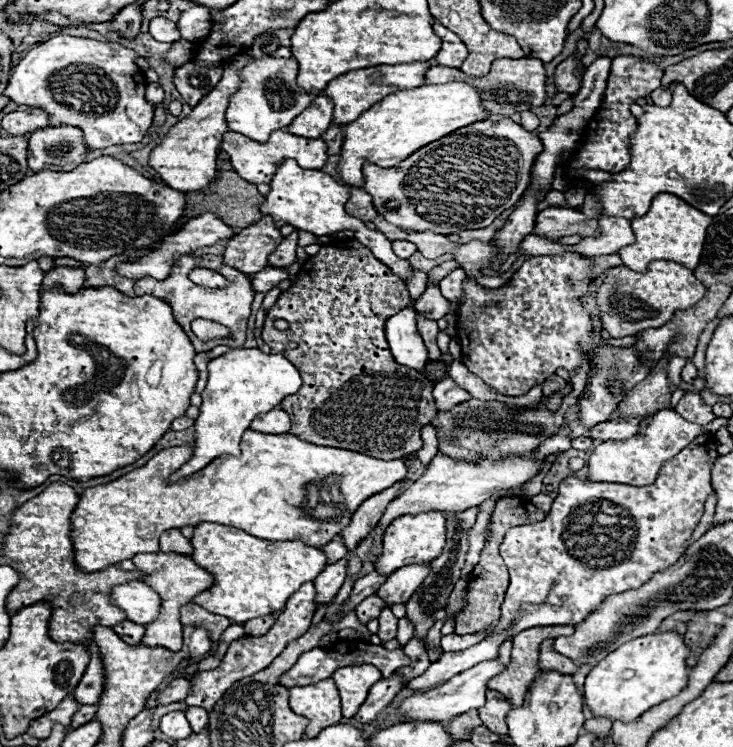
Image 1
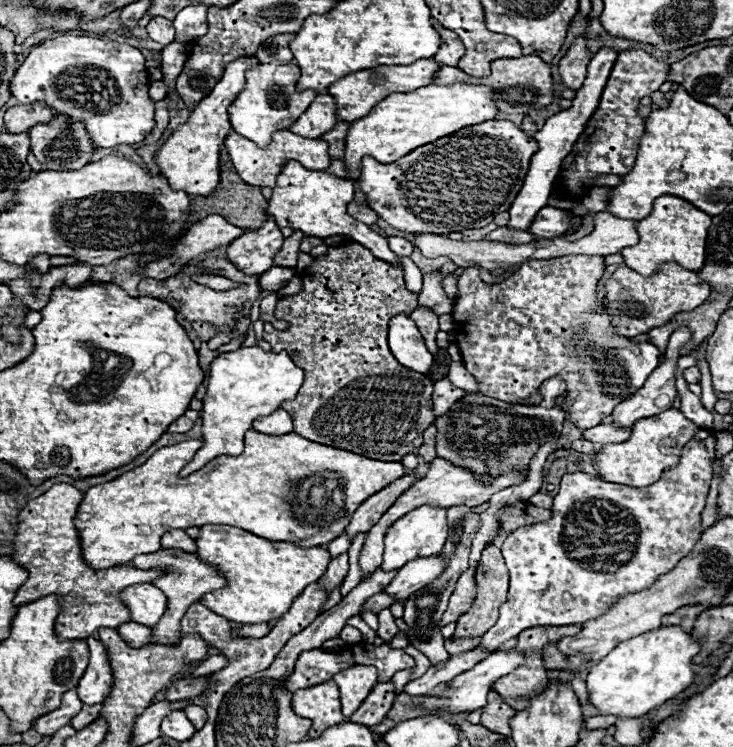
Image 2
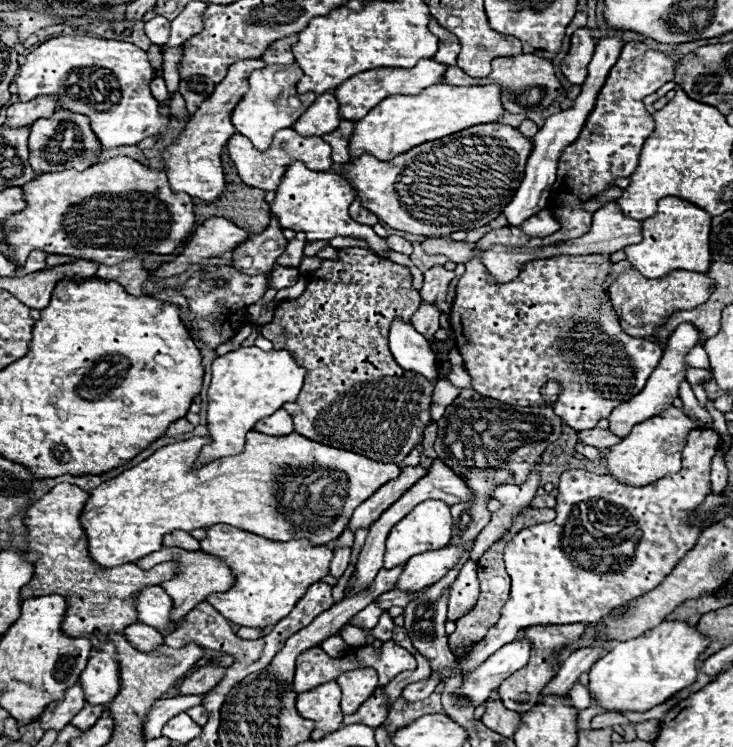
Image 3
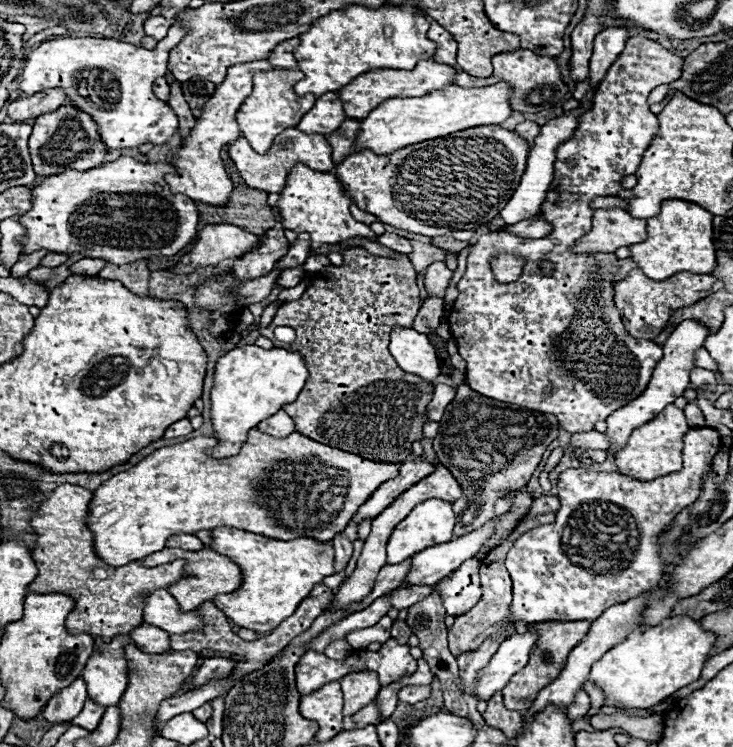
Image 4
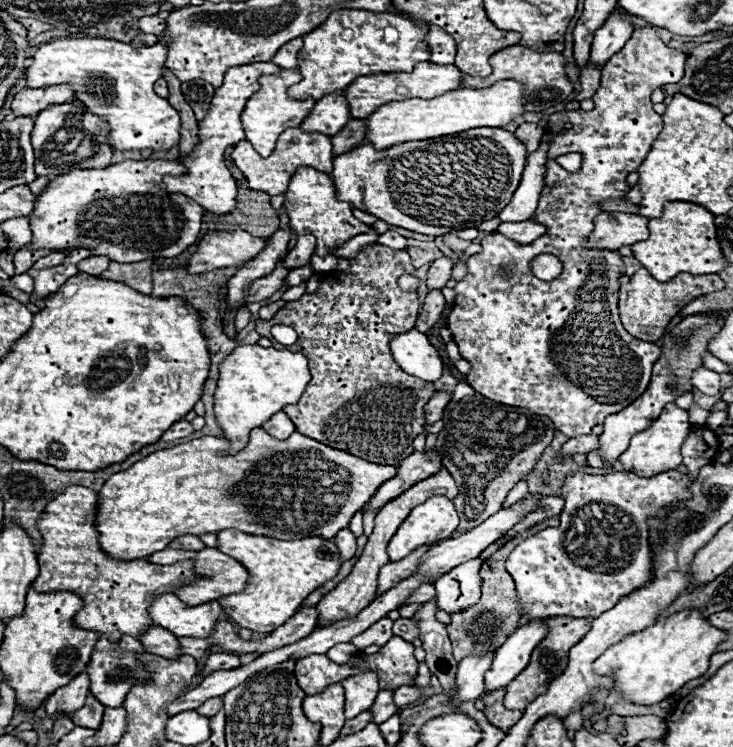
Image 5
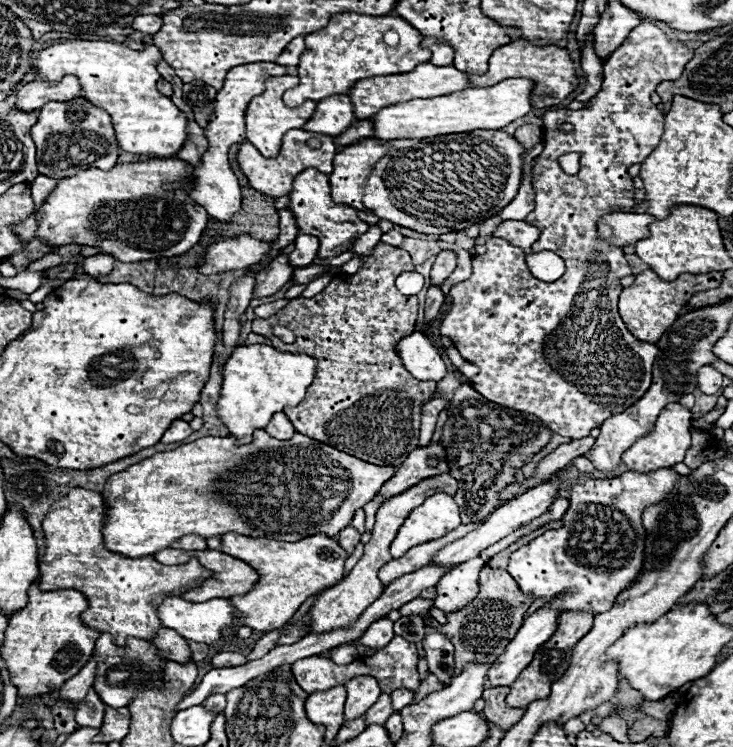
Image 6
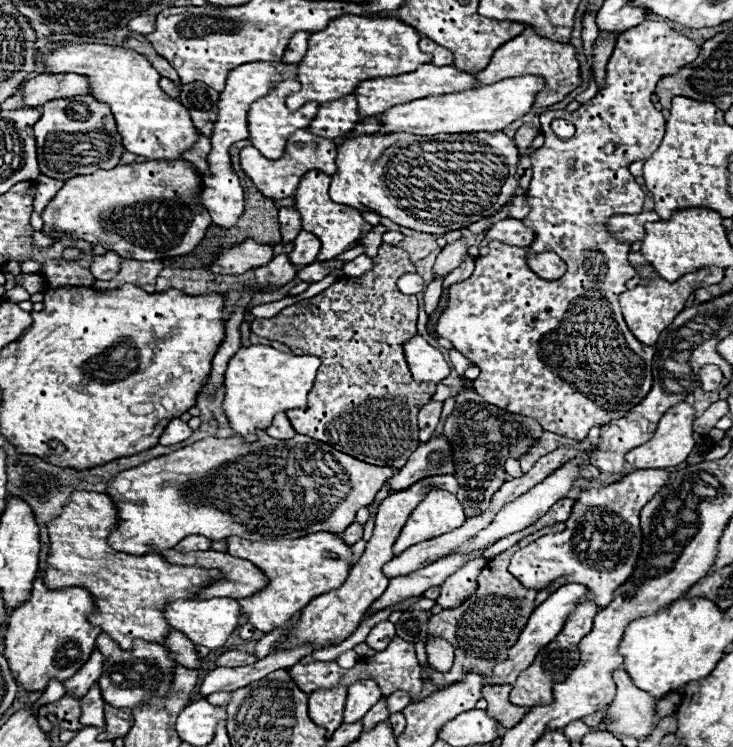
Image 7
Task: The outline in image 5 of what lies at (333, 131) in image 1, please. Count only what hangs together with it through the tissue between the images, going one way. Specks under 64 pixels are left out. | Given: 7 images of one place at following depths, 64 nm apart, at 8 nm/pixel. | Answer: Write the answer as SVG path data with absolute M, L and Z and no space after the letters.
M350 120L342 130L340 134L336 134L332 138L332 146L334 146L334 154L344 154L348 152L350 148L358 146L362 140L366 138L366 122L362 120Z

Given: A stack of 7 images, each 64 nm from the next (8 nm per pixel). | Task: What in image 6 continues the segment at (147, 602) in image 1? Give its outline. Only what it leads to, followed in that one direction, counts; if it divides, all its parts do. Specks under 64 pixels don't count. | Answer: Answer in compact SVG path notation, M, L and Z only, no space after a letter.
M166 598L158 616L166 628L176 630L186 640L204 642L212 646L222 640L222 630L234 624L234 608L230 600L186 602L184 598Z

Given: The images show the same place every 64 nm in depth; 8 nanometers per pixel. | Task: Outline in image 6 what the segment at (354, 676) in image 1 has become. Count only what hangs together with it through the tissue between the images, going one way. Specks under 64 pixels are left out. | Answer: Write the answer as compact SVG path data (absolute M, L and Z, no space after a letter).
M356 676L346 684L348 698L344 706L344 720L356 720L360 718L382 694L378 688L378 682L372 676Z

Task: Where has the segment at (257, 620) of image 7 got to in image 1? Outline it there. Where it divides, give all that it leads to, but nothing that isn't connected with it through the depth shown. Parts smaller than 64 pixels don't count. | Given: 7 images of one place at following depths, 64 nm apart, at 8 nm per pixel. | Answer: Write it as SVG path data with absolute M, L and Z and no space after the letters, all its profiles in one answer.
M198 524L192 536L196 564L212 572L214 586L194 598L196 604L212 614L230 618L234 624L244 624L248 620L278 614L284 610L288 598L304 584L312 582L324 568L326 556L322 550L302 544L300 540L260 540L222 524Z

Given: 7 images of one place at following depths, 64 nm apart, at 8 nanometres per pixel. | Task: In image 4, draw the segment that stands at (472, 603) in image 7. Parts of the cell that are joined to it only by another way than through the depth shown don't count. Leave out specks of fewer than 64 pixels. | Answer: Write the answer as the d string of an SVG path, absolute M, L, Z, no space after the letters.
M510 534L506 538L506 542L502 542L500 546L496 546L480 564L480 578L482 578L482 598L480 602L470 608L466 614L456 616L454 626L448 630L448 640L450 640L450 652L454 656L460 656L464 652L472 652L476 648L480 648L480 644L484 640L488 640L488 636L494 636L496 632L500 632L502 628L506 628L508 622L508 612L510 612L510 604L512 604L512 582L510 576L504 568L504 558L508 554L508 548L512 548L512 544L516 542L516 538Z

